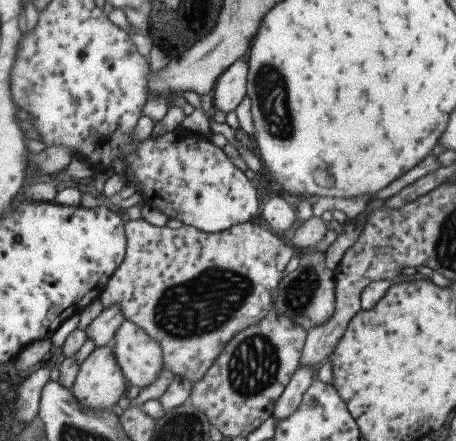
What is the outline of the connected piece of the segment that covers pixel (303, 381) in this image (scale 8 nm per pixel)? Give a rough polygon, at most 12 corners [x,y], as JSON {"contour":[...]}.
{"contour":[[301,368],[277,404],[277,422],[299,409],[315,378],[314,370]]}

